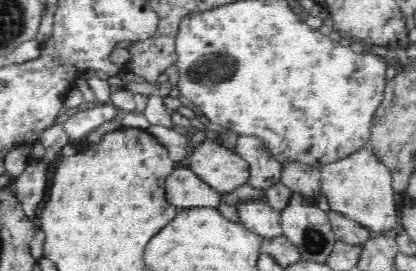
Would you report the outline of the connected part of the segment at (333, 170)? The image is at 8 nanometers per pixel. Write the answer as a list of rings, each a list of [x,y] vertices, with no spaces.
[[[368,142],[335,160],[323,163],[318,171],[321,191],[333,210],[376,233],[387,233],[398,226],[396,193],[391,186],[390,170]]]

